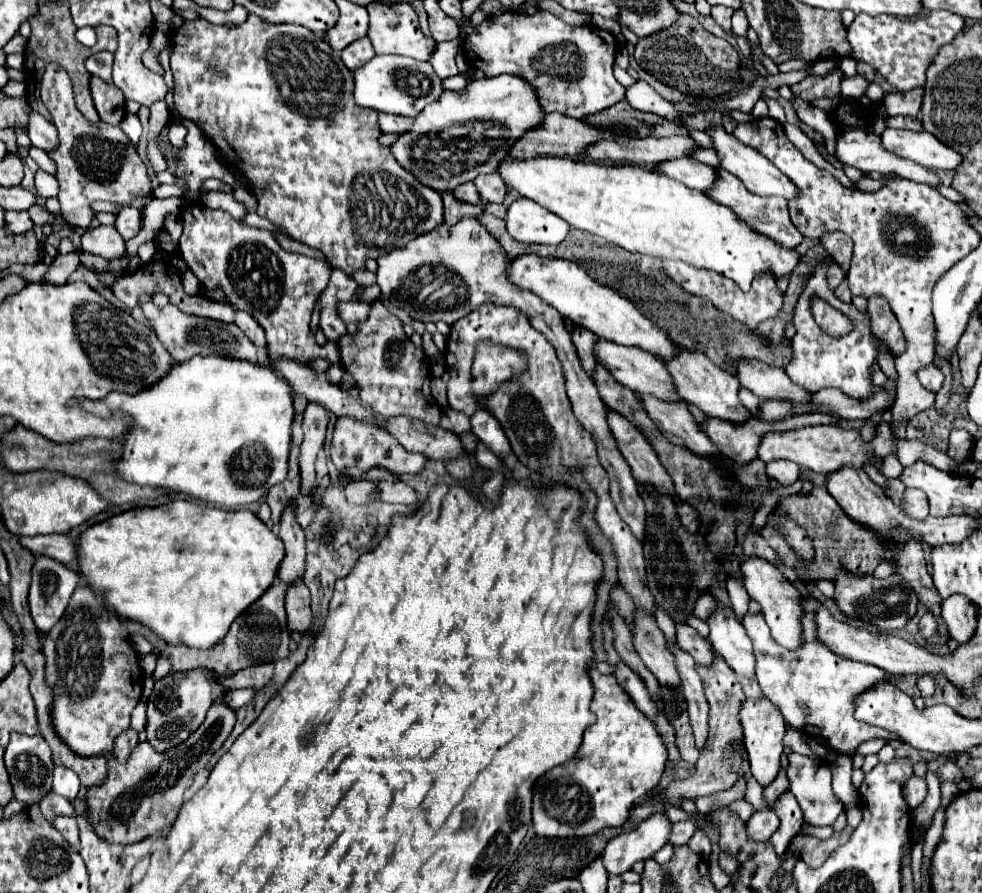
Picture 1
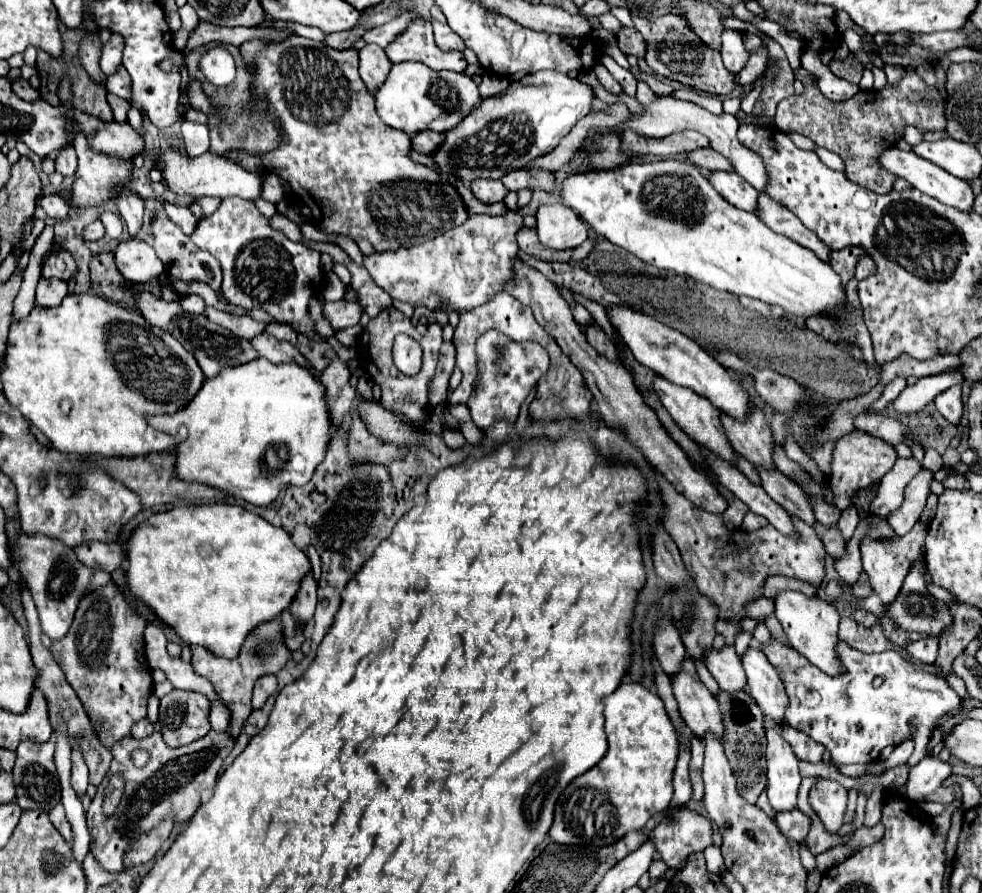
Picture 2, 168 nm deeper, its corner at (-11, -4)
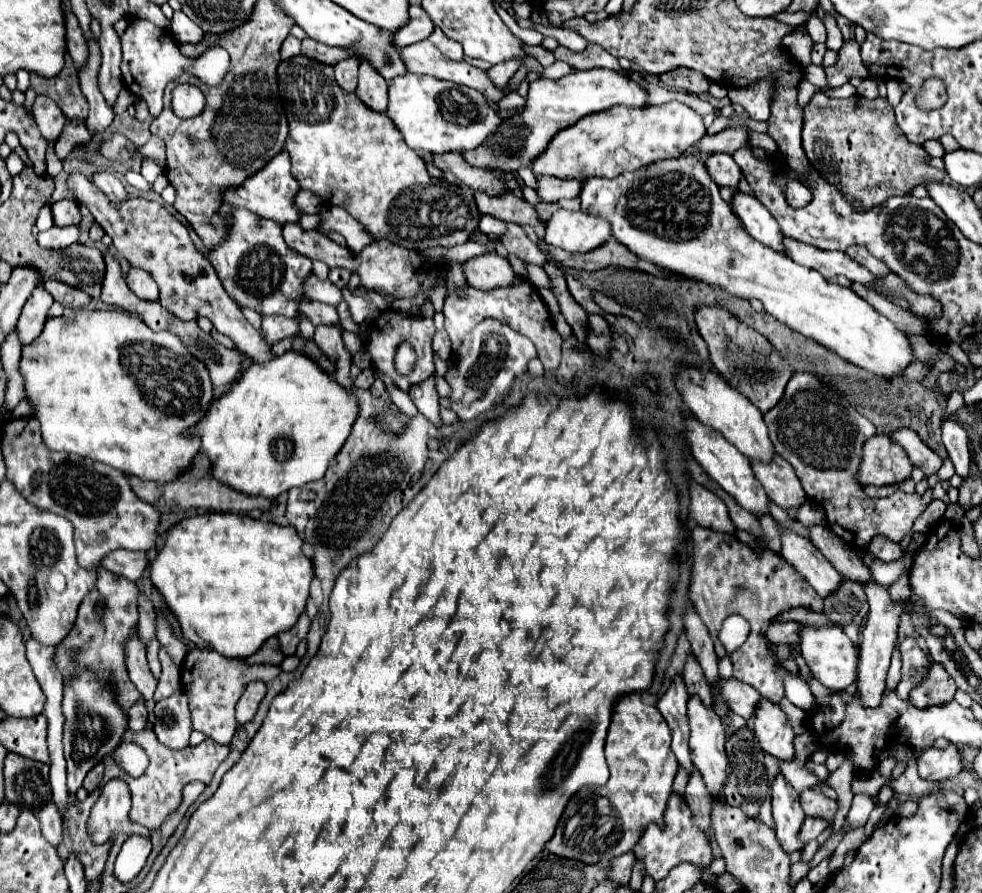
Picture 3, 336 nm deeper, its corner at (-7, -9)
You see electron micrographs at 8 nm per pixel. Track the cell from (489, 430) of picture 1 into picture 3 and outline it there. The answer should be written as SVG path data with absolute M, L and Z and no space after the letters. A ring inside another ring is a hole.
M485 319L463 339L459 357L447 361L447 383L453 389L451 409L459 415L461 421L473 421L477 415L495 409L509 393L515 379L527 371L527 363L533 357L537 357L537 351L527 337L495 319Z

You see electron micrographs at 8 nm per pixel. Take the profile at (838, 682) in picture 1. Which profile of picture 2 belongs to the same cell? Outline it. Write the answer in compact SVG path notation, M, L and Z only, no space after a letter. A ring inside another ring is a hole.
M773 640L773 642L771 642L771 644L767 644L767 646L763 646L763 652L765 652L765 656L769 658L769 662L771 662L771 664L773 664L773 666L779 670L779 674L781 674L781 680L783 680L783 684L785 684L785 690L787 690L787 696L789 696L789 706L787 706L787 722L789 722L789 726L791 726L791 728L795 728L795 730L801 730L801 732L805 732L805 734L807 734L807 736L811 736L815 742L823 744L823 746L825 746L825 748L831 752L831 764L835 764L835 766L839 766L839 764L869 764L869 762L877 762L877 760L879 760L879 754L881 754L881 750L883 750L885 746L897 746L897 744L901 744L901 742L905 742L905 740L909 740L909 738L911 738L911 740L915 740L915 742L921 742L921 740L925 740L925 756L927 756L927 744L929 744L931 732L933 732L933 730L939 726L939 720L941 720L945 714L949 714L949 712L953 712L953 710L957 710L957 708L961 706L961 698L959 698L959 696L957 696L957 694L955 694L955 692L949 688L949 684L947 684L947 682L945 682L941 676L935 676L935 674L931 674L931 672L923 672L923 670L919 670L919 668L913 668L913 664L911 664L911 662L907 662L907 660L905 660L905 658L903 658L903 656L901 656L897 650L887 650L887 652L881 652L881 654L863 654L863 652L857 652L857 650L849 648L845 642L839 642L839 656L843 658L843 664L847 666L847 674L841 674L839 678L831 678L831 676L823 674L819 668L815 668L811 662L807 662L807 660L805 660L801 654L797 654L793 648L787 648L787 646L779 644L777 640ZM875 676L881 676L881 678L883 678L883 684L881 684L879 688L875 688L875 686L873 686L873 680L875 680ZM911 724L915 724L915 728L921 732L921 734L919 734L919 736L921 736L921 740L919 740L919 738L915 738L915 736L911 734Z

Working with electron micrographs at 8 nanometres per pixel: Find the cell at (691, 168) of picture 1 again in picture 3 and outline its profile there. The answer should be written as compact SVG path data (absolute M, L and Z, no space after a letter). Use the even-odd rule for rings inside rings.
M737 191L733 195L731 207L733 207L735 215L743 221L743 227L747 229L747 233L751 237L773 247L779 253L785 253L783 243L781 243L783 233L781 233L777 221L773 219L773 215L767 211L767 207L755 195Z

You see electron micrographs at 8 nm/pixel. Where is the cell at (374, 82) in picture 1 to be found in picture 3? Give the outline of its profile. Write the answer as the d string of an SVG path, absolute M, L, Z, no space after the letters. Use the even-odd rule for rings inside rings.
M415 73L399 75L399 79L389 83L389 107L385 113L401 131L409 147L429 153L475 149L501 121L479 91Z

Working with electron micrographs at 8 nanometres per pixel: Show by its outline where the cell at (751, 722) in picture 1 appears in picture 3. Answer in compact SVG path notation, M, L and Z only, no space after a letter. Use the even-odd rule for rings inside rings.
M781 773L771 783L771 801L773 801L775 833L779 835L781 847L787 853L803 849L805 843L797 839L797 833L805 819L805 813L799 805L799 793L785 781Z

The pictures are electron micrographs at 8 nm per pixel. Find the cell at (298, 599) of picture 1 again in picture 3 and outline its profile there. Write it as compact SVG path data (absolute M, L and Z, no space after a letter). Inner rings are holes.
M271 637L267 639L257 653L249 655L247 661L249 663L269 663L269 665L281 665L281 661L285 659L285 655L281 653L281 647L279 647L279 639L277 637Z

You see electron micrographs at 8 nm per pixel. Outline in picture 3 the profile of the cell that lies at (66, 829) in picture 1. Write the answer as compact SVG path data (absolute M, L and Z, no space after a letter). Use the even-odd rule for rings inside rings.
M49 801L41 811L39 811L39 823L41 823L41 831L43 837L51 843L51 845L59 845L63 841L63 821L61 815L55 807L53 801Z

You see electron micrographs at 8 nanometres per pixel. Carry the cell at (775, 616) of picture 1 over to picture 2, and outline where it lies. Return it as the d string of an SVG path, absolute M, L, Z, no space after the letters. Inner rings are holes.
M781 592L775 598L775 616L779 618L791 646L805 656L811 664L815 664L819 670L823 670L829 676L837 676L845 672L845 666L839 660L837 654L837 642L839 642L839 622L841 616L835 606L829 602L817 598L817 596L805 596L801 592Z

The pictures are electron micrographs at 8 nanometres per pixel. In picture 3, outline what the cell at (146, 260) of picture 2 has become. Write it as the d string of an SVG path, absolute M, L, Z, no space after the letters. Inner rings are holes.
M131 267L127 273L127 285L135 291L137 297L145 299L145 301L155 301L159 299L159 287L157 283L151 279L151 275L147 275L147 271L139 269L139 267Z

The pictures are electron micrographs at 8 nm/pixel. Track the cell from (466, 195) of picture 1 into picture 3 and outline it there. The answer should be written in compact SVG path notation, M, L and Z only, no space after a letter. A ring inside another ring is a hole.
M477 191L475 203L481 213L489 213L493 217L507 221L507 223L519 223L519 225L529 223L537 229L539 239L543 239L543 235L545 235L545 227L537 219L533 205L529 205L523 199L517 199L511 191L507 191L507 195L499 195L499 199L491 199L491 195L479 195L479 191Z

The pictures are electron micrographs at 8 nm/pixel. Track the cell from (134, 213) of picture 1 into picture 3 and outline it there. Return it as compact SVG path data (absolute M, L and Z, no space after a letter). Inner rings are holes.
M95 173L91 177L93 185L99 187L109 201L127 201L129 195L125 191L125 185L113 175L113 173Z

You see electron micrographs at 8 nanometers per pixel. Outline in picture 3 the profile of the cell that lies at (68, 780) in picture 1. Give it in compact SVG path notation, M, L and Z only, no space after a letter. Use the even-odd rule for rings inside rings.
M81 673L69 685L65 685L63 713L65 713L63 747L67 759L67 785L69 791L75 795L87 771L95 763L99 763L105 753L113 751L119 745L121 735L127 731L127 715L119 709L115 695L109 689L99 687L99 681L91 673Z

